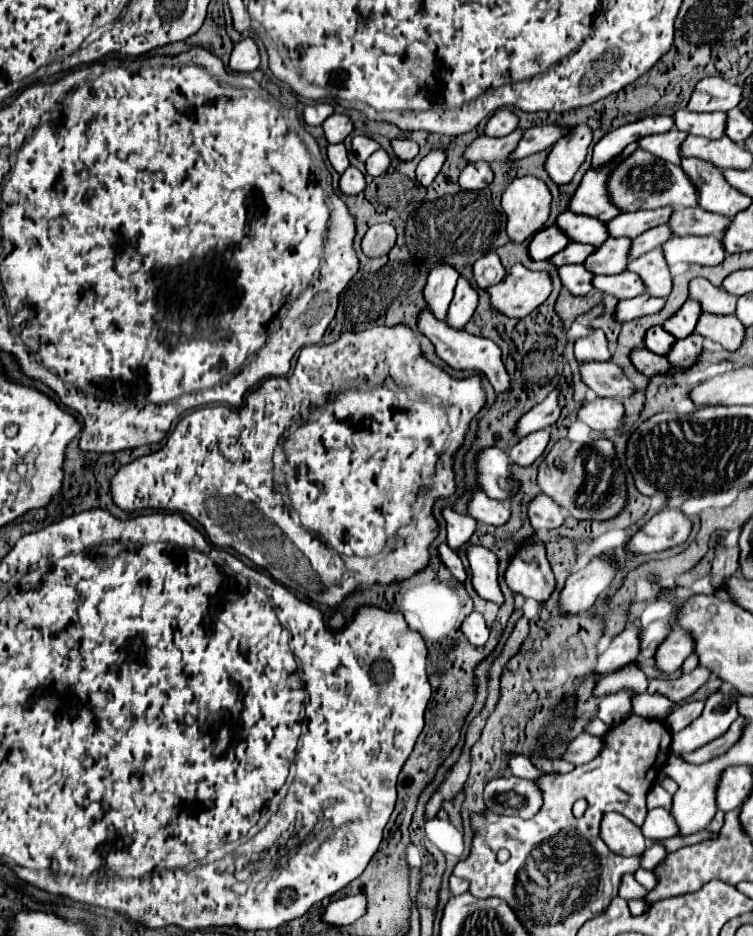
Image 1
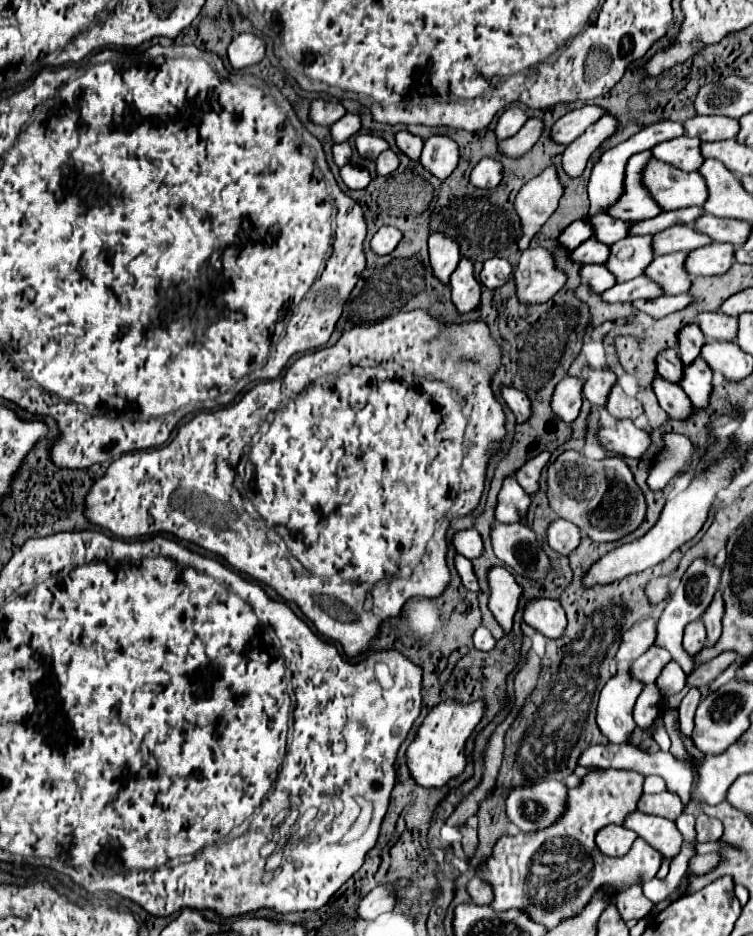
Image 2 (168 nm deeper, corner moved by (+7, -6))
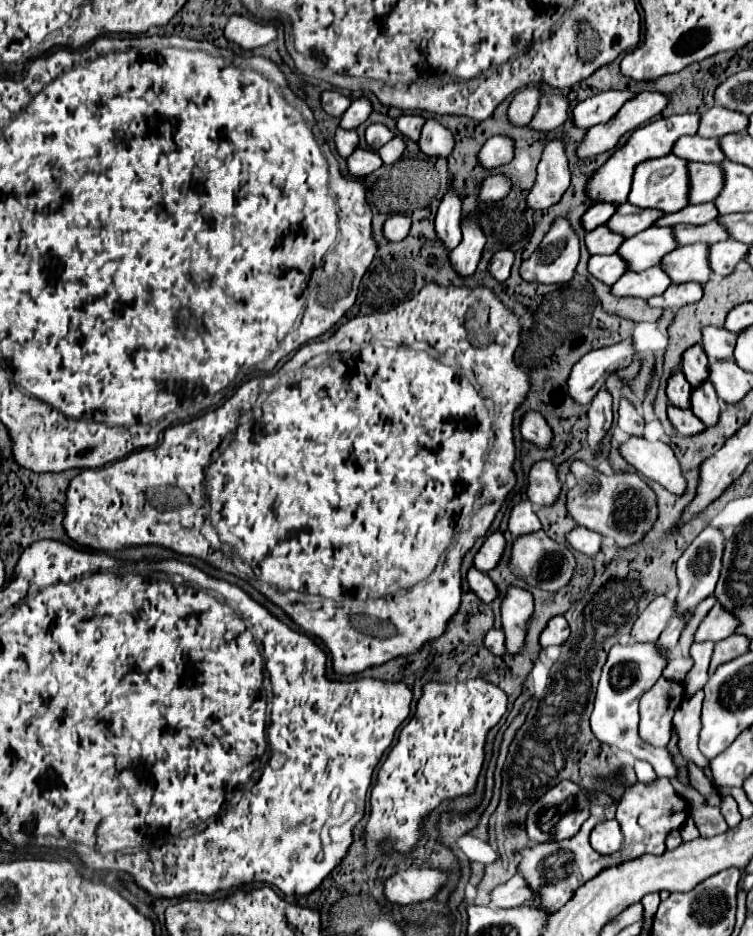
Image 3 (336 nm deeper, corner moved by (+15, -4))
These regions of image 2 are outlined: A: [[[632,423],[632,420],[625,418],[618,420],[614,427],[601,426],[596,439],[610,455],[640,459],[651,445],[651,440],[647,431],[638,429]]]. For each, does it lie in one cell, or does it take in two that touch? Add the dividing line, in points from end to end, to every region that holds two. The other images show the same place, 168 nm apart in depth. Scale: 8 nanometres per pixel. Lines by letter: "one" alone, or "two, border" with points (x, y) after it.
A: one

